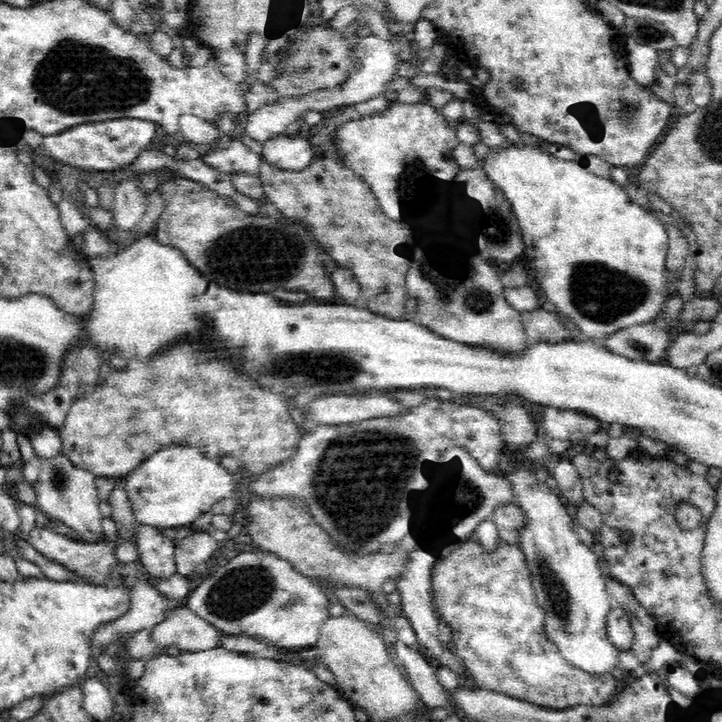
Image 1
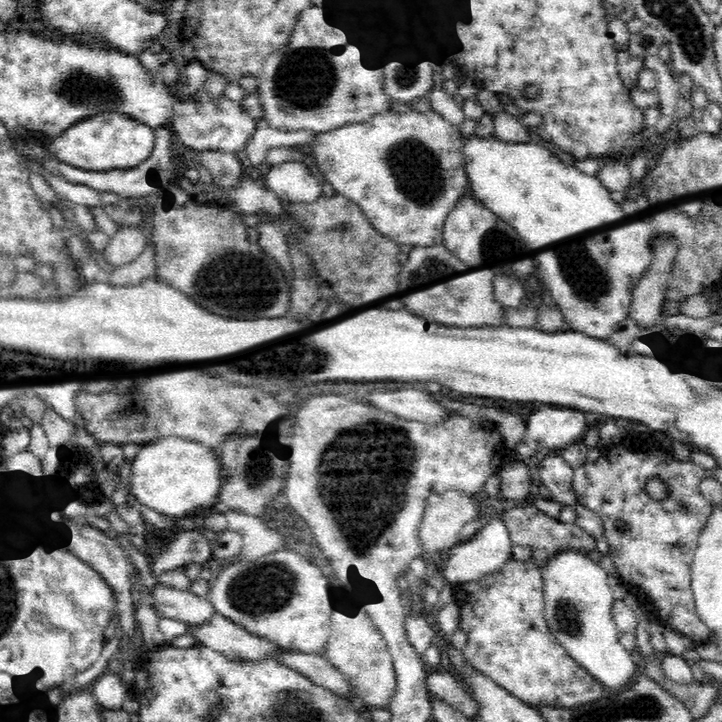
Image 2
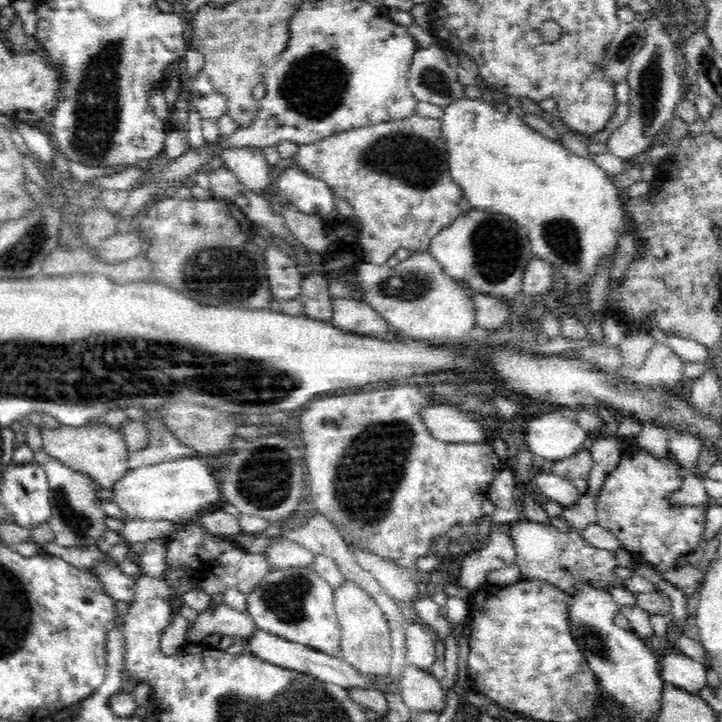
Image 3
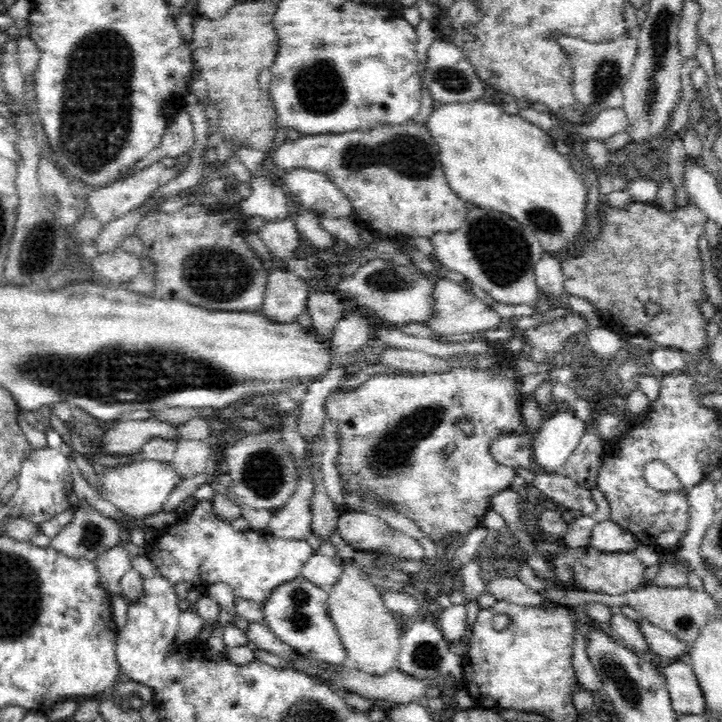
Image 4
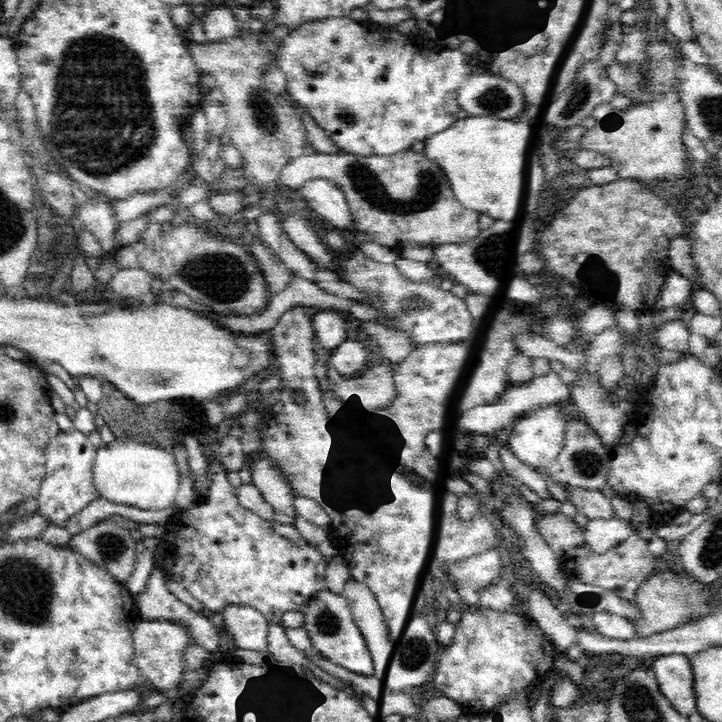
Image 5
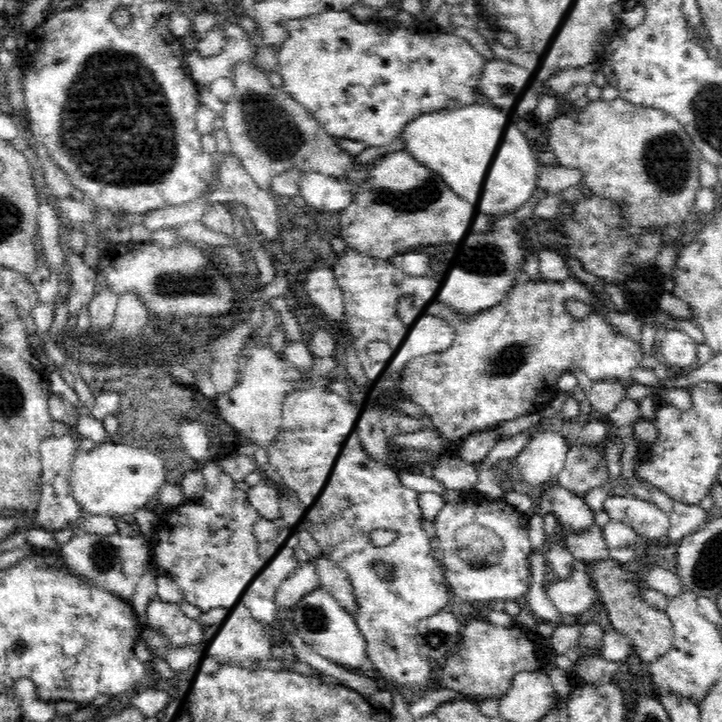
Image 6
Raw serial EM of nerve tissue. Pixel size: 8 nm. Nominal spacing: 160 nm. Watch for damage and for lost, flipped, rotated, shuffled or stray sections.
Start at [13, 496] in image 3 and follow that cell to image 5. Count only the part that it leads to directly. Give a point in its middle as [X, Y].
[70, 485]

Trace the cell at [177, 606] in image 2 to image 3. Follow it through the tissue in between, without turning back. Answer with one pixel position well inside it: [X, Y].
[220, 619]

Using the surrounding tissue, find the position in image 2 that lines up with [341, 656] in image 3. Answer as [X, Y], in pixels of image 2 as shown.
[335, 654]

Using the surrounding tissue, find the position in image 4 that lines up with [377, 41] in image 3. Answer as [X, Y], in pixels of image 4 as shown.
[370, 35]

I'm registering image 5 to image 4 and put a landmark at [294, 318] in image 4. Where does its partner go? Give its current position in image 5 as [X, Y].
[304, 320]

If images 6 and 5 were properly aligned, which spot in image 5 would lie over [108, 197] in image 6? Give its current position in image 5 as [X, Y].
[105, 194]

